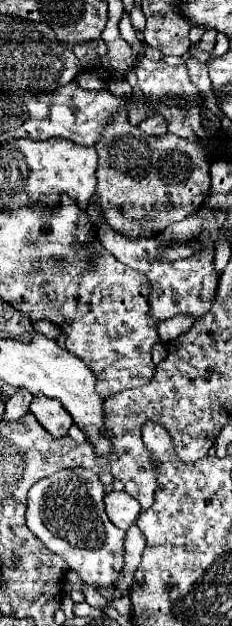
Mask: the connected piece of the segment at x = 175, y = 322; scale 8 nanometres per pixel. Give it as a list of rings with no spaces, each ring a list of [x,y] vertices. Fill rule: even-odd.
[[[174,315],[166,321],[160,321],[158,323],[158,329],[162,331],[162,341],[170,341],[182,333],[186,333],[194,323],[194,317],[192,315]]]

